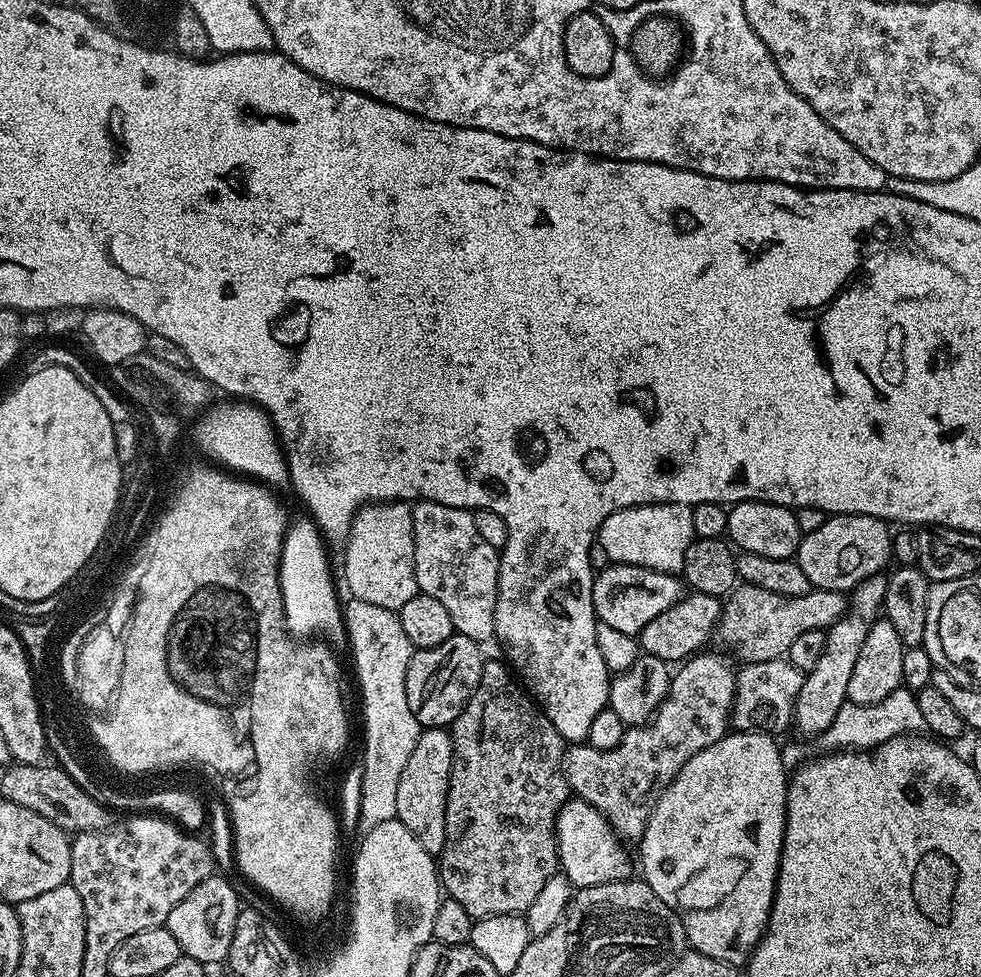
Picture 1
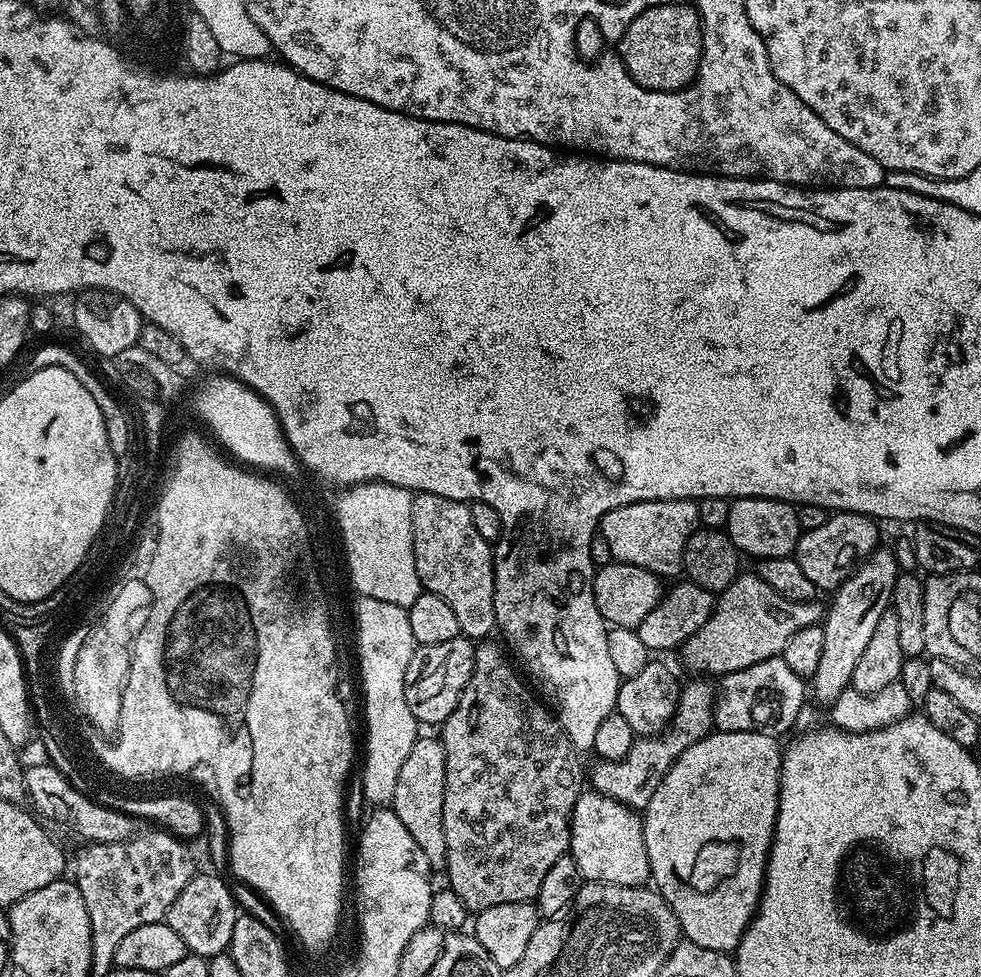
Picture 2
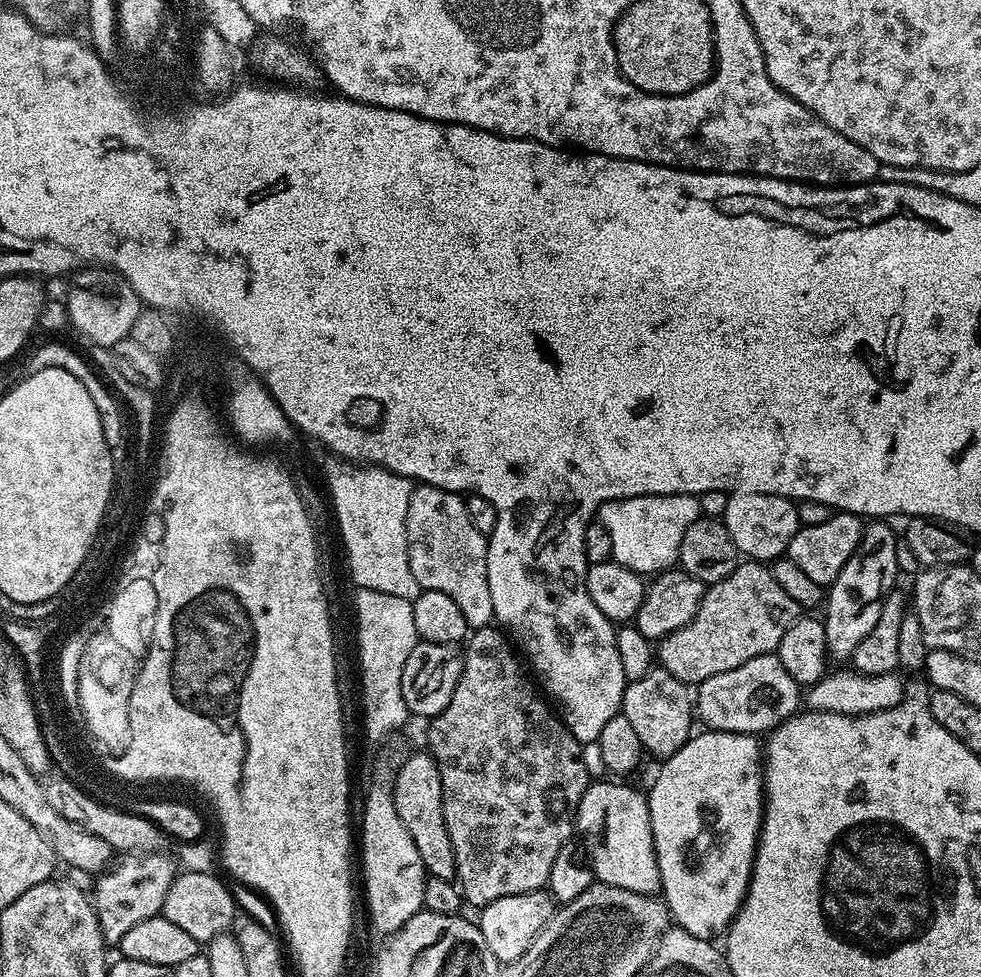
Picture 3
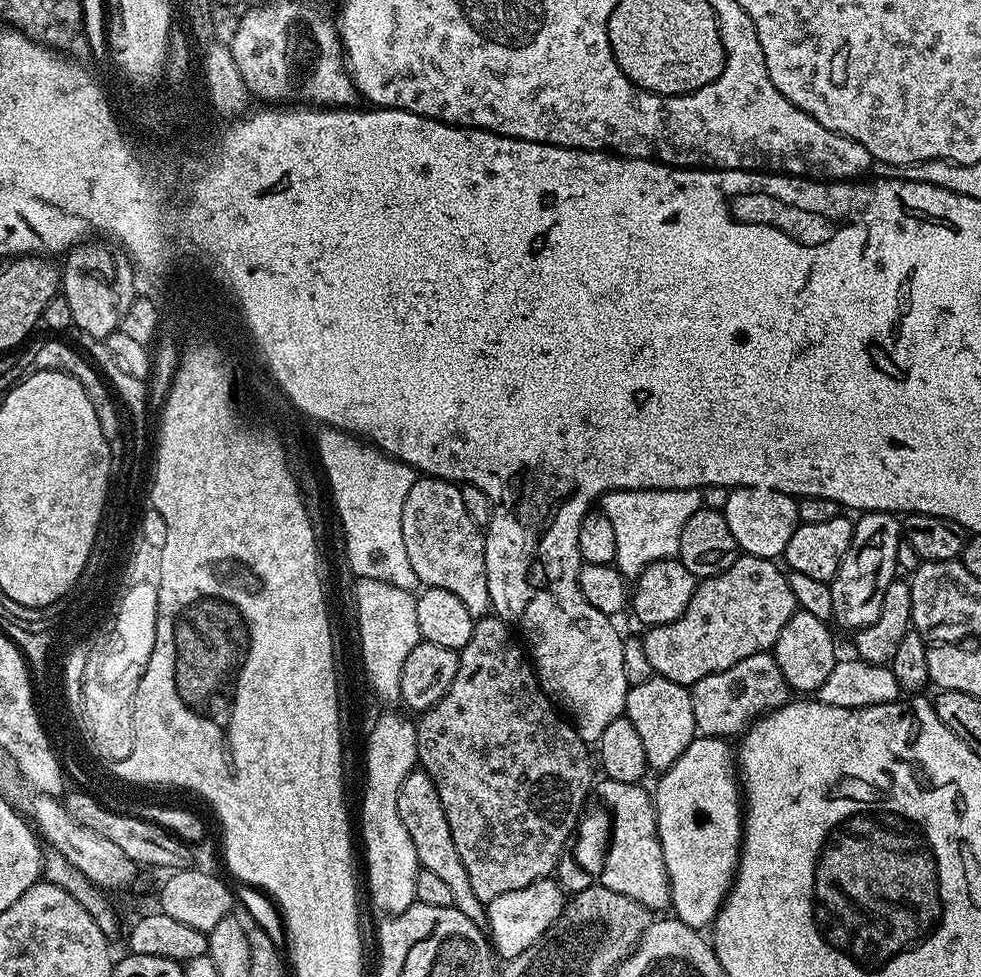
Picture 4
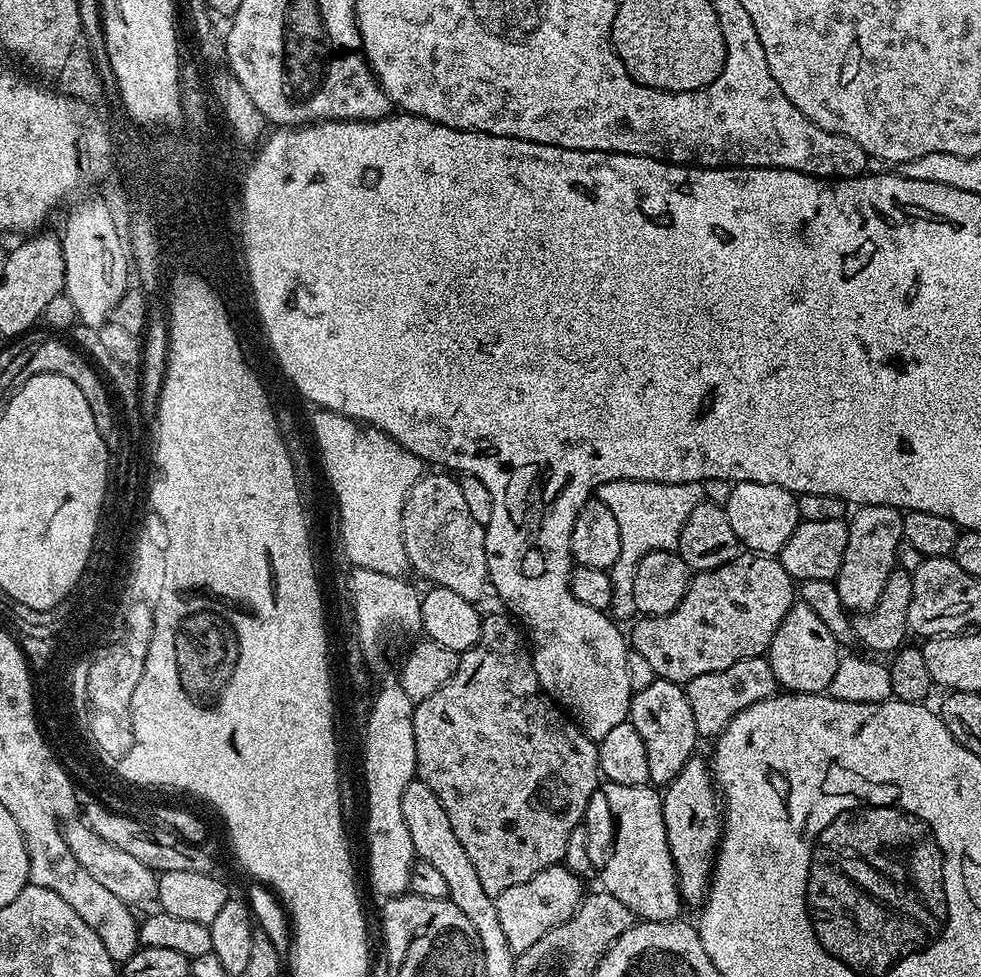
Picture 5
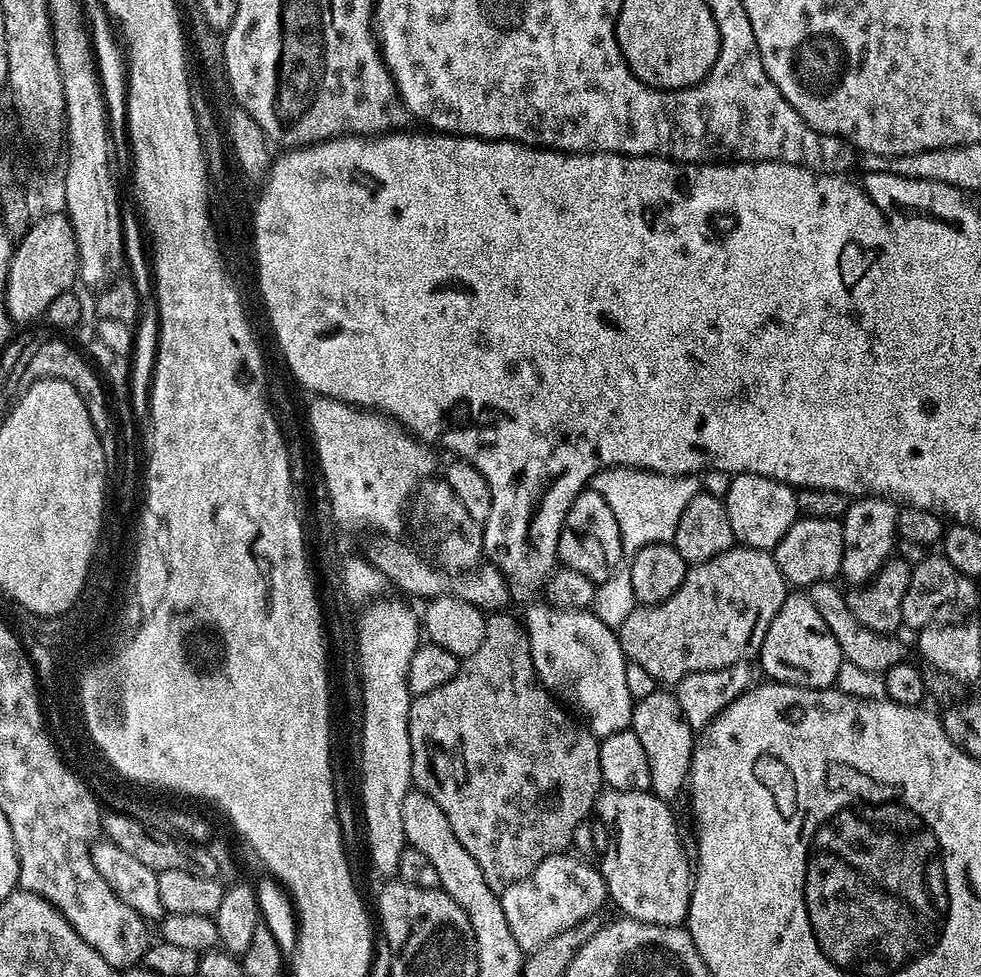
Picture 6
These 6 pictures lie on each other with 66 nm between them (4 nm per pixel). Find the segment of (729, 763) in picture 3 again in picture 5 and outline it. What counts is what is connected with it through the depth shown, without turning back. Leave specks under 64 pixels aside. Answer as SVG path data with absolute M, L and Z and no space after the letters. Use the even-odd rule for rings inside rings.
M693 756L679 772L678 777L665 787L662 794L664 801L664 821L666 836L670 842L670 854L676 867L676 884L680 888L680 899L685 905L703 905L708 885L712 879L712 866L716 862L716 849L720 847L722 835L722 800L718 795L707 761Z

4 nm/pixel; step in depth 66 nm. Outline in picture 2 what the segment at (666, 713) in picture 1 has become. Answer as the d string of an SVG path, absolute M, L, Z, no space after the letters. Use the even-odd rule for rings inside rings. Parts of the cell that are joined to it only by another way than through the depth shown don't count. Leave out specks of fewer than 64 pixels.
M692 678L689 684L685 683L680 689L680 701L672 722L659 736L638 738L630 746L630 754L621 760L595 761L592 772L590 768L590 784L595 791L603 796L614 798L633 810L642 810L654 798L654 790L666 777L672 763L687 747L694 745L700 739L706 738L714 731L716 719L716 688L708 678Z

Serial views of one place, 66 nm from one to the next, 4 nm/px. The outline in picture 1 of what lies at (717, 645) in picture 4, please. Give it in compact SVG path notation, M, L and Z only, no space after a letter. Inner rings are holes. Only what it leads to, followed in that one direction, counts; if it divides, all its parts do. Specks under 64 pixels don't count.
M741 583L723 601L714 640L721 644L721 649L729 648L724 650L744 664L779 660L787 657L798 634L806 634L806 630L824 632L834 622L842 619L848 611L848 601L849 597L843 592L831 592L821 588L813 588L811 592L801 596L783 596L770 594L770 590L762 590L753 584Z

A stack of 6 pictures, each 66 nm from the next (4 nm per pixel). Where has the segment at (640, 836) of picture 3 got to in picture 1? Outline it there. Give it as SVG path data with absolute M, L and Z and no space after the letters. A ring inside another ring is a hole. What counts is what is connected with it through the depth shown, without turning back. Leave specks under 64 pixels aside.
M569 798L556 819L556 858L559 871L579 890L605 884L611 880L631 877L634 864L624 853L625 845L610 826L610 822L590 802Z

